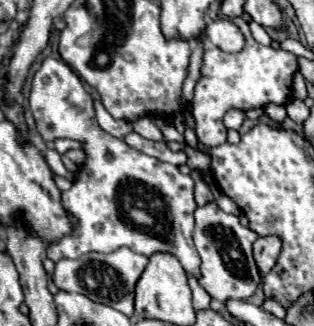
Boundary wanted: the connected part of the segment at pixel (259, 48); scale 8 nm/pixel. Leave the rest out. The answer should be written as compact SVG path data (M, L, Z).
M241 17L233 22L245 37L244 49L240 53L224 53L214 45L206 45L202 77L194 91L192 115L196 119L196 135L208 147L218 147L227 140L222 119L228 109L256 109L268 103L286 105L292 95L292 77L298 71L298 57L294 53L256 43L247 22Z

